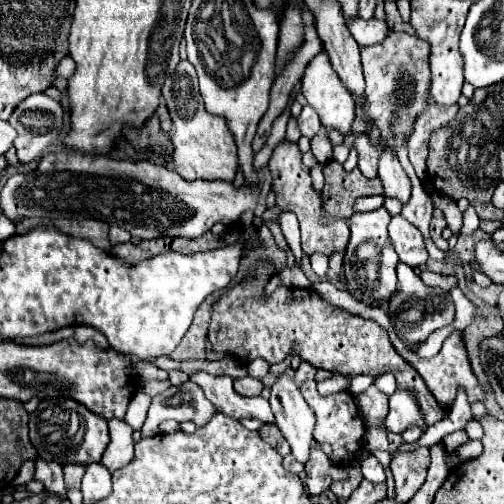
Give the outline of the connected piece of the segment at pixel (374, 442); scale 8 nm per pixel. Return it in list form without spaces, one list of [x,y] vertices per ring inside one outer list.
[[[370,427],[364,435],[364,447],[368,453],[374,451],[388,451],[388,441],[386,441],[386,433],[378,427]]]

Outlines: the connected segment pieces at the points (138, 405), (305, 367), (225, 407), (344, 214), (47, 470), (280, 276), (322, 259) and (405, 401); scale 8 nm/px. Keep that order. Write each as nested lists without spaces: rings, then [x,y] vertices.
[[[136,393],[134,399],[132,399],[130,405],[128,405],[128,411],[126,411],[124,421],[126,421],[132,429],[142,429],[142,425],[144,425],[144,421],[146,421],[148,407],[150,407],[150,397],[144,395],[144,393]]]
[[[300,363],[300,367],[296,369],[296,375],[294,375],[294,381],[300,385],[302,381],[306,379],[314,379],[316,377],[316,367],[312,367],[312,363]]]
[[[198,371],[190,375],[190,381],[198,383],[206,399],[224,415],[232,419],[260,419],[262,423],[274,423],[274,415],[268,399],[264,397],[242,397],[232,387],[232,377],[210,375]]]
[[[328,161],[324,165],[324,189],[322,189],[322,213],[324,219],[350,219],[352,203],[358,197],[382,195],[380,179],[364,179],[362,171],[354,169],[346,173],[340,163]]]
[[[36,459],[36,473],[34,479],[42,481],[46,491],[50,493],[60,493],[66,495],[68,487],[64,487],[64,475],[62,475],[62,465],[58,463],[48,463],[44,459]]]
[[[296,263],[294,267],[286,267],[286,269],[282,269],[280,273],[272,275],[272,279],[268,281],[268,285],[266,285],[266,289],[264,289],[264,295],[272,295],[280,285],[308,289],[308,287],[310,287],[310,281],[304,277],[304,273],[302,273],[300,265]]]
[[[315,253],[310,259],[311,267],[313,271],[320,277],[324,277],[327,274],[329,268],[329,259],[327,256],[321,253]]]
[[[396,389],[396,393],[390,397],[390,413],[386,417],[386,427],[392,433],[404,433],[404,429],[410,425],[418,425],[422,433],[426,433],[428,429],[416,393],[412,389]]]

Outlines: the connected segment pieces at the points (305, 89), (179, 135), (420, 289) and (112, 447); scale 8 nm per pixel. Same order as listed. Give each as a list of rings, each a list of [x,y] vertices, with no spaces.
[[[322,51],[318,53],[306,67],[304,77],[302,77],[302,93],[308,101],[308,105],[312,105],[316,109],[316,113],[320,115],[320,121],[326,129],[336,129],[342,135],[348,135],[352,129],[352,119],[356,117],[356,105],[352,95],[348,95],[348,89],[340,83],[340,77],[336,75],[336,71],[330,65],[328,55]]]
[[[180,61],[176,71],[166,77],[162,85],[162,99],[170,111],[172,117],[172,131],[170,141],[174,145],[174,169],[184,179],[224,179],[234,181],[236,169],[238,169],[238,155],[236,155],[236,141],[232,139],[232,133],[228,131],[224,119],[218,115],[212,115],[204,109],[204,101],[198,93],[198,77],[188,61]]]
[[[398,263],[398,291],[388,303],[388,315],[396,323],[396,331],[412,343],[422,343],[432,331],[446,327],[454,319],[454,305],[450,293],[444,293],[440,287],[428,287],[422,279],[404,263]]]
[[[112,419],[108,421],[110,425],[110,443],[100,459],[100,463],[108,471],[116,471],[124,467],[126,461],[132,459],[134,455],[134,441],[132,441],[132,429],[122,421],[122,419]]]

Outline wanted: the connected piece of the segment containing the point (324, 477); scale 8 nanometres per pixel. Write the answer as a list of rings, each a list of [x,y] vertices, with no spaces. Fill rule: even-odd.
[[[312,447],[310,459],[306,463],[306,489],[310,495],[322,495],[334,481],[344,481],[346,477],[348,471],[344,467],[330,463],[320,447]]]

